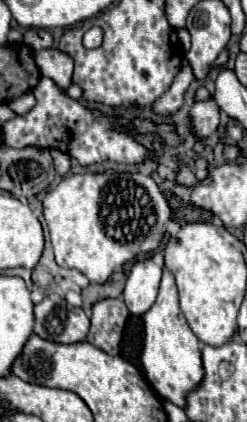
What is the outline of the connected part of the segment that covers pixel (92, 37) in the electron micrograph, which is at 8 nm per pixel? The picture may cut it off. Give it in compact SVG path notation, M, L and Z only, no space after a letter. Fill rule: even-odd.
M92 27L83 37L83 45L86 49L94 49L100 46L103 38L103 32L100 27Z

